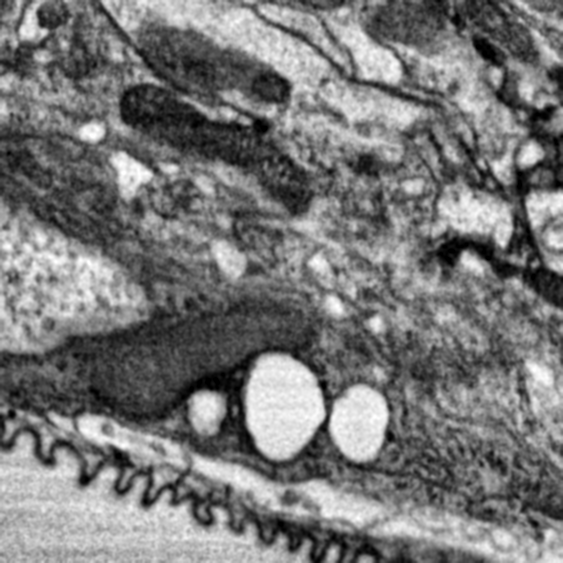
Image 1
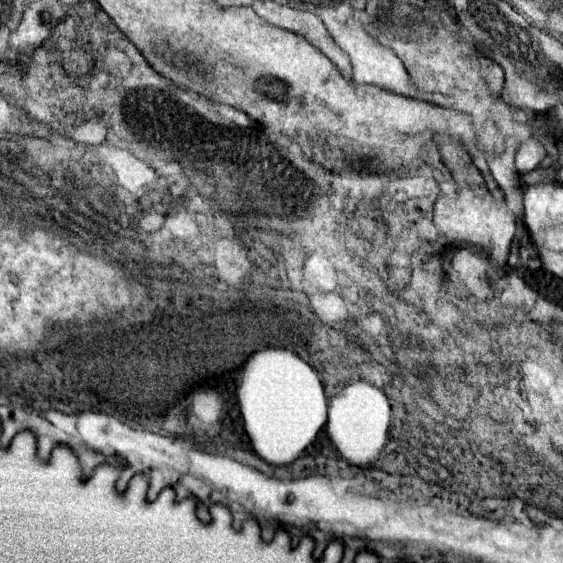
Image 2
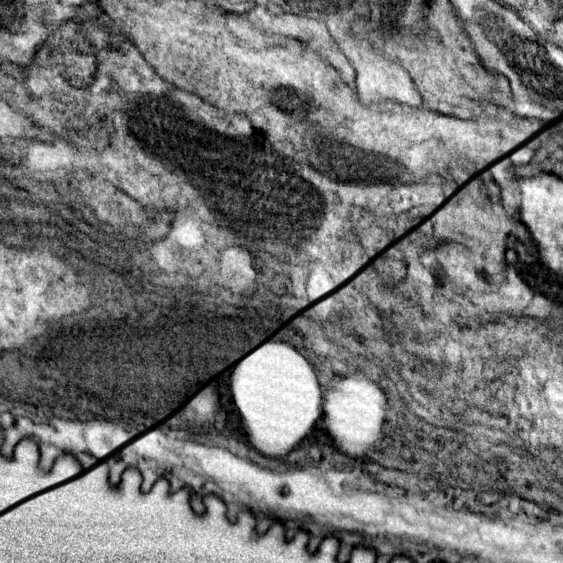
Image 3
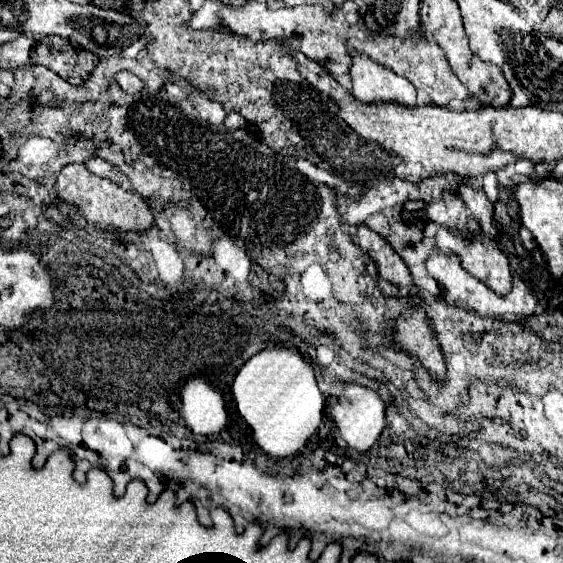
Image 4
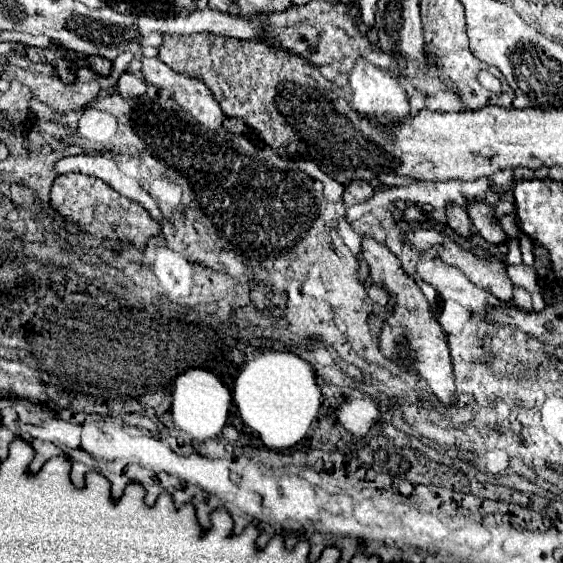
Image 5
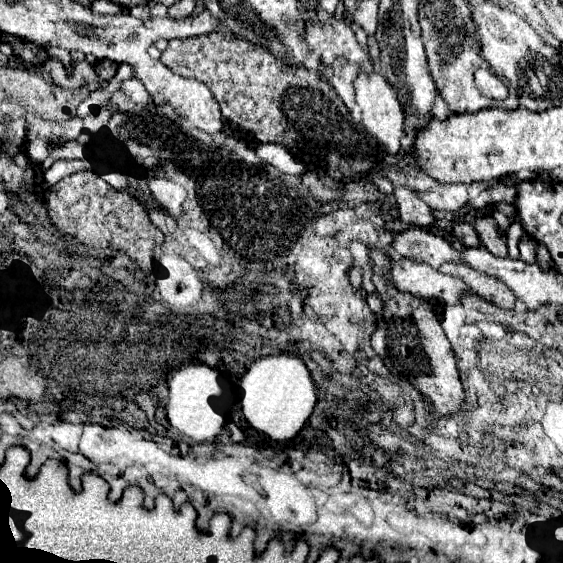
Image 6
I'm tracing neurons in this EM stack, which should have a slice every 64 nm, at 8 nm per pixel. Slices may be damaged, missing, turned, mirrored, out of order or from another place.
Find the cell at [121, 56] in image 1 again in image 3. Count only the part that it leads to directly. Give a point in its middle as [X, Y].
[126, 78]

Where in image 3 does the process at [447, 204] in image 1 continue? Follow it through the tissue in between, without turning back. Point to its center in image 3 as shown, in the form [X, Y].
[482, 231]

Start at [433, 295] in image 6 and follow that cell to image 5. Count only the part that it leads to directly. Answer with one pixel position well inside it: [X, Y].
[452, 285]

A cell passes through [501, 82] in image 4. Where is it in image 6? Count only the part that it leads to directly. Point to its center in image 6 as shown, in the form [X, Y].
[453, 52]

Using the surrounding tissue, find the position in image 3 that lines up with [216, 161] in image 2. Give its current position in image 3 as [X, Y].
[221, 170]

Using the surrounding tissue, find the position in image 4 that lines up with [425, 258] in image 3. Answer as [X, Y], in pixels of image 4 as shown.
[429, 265]

